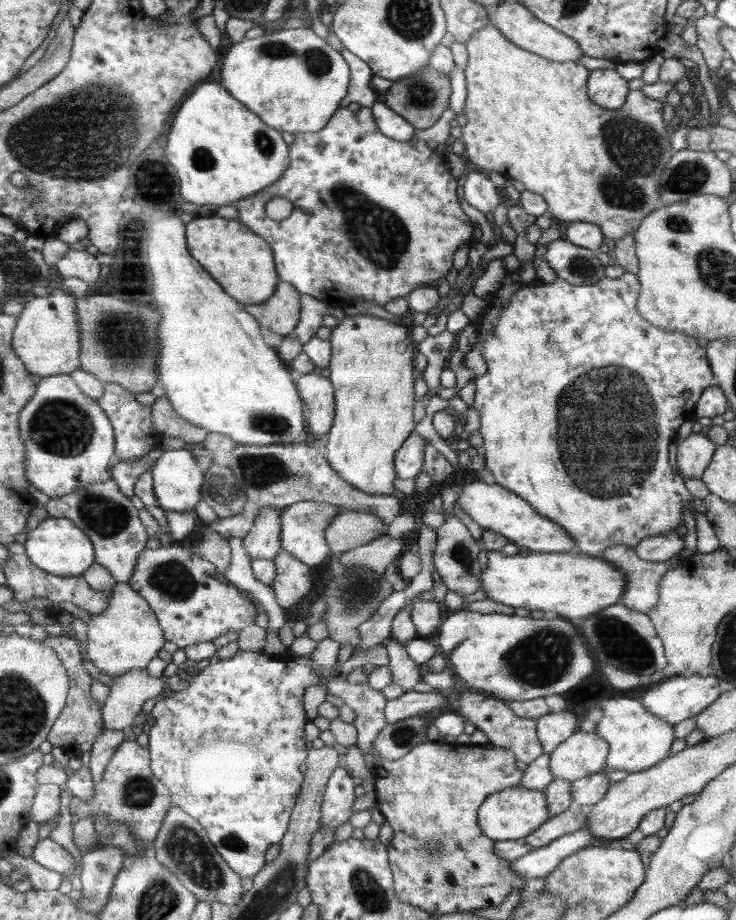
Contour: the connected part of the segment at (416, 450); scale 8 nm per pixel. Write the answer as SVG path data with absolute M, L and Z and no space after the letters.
M412 431L396 450L394 468L399 478L415 480L422 472L425 442L418 433Z

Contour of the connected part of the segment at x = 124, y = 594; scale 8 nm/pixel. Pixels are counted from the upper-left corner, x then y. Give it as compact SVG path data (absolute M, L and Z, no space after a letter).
M116 583L109 594L108 608L100 614L90 614L90 622L86 623L89 659L110 677L122 676L132 668L145 670L167 641L162 627L146 600L128 583Z

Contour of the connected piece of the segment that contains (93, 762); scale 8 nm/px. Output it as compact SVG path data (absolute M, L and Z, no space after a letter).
M106 728L98 735L98 739L94 741L94 746L90 752L89 769L91 779L95 784L98 784L102 780L106 765L122 742L125 742L125 736L122 731Z

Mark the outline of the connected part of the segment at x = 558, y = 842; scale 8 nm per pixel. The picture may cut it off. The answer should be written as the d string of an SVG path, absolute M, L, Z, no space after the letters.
M584 826L576 832L560 836L546 846L531 850L511 861L511 868L526 879L545 878L564 858L594 844L594 835Z

